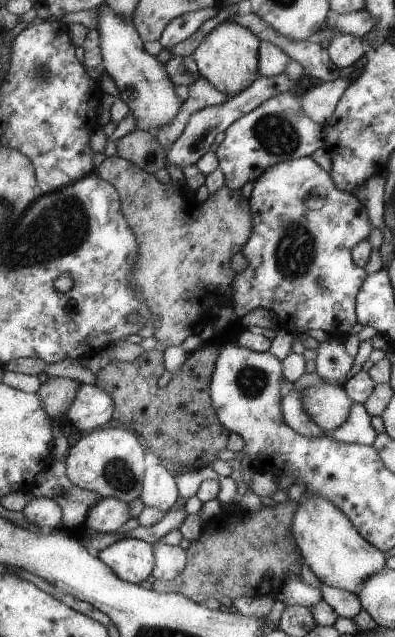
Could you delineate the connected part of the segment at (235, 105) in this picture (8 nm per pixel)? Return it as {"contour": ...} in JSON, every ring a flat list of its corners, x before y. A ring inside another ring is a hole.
{"contour":[[279,74,276,77,270,78,259,76,257,79,254,79,253,84,249,88,244,89,241,93,236,93,225,104,209,106,195,112,189,118,189,124,185,126,184,132,174,141,172,147,167,150,165,154,165,165,176,165,176,167,180,167,182,170,184,167,188,167,188,165,195,164,204,153,209,151,209,147,214,142,214,137,217,133,224,132,236,119,249,113,254,107,260,105,262,101,278,93,289,91,292,85,293,82,286,75]]}

